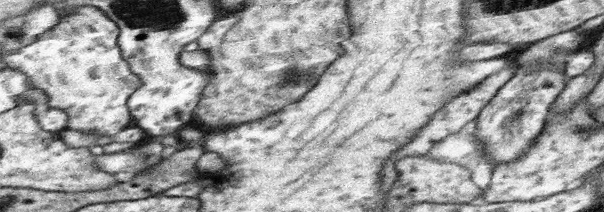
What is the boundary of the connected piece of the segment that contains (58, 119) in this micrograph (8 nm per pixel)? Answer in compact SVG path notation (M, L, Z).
M31 88L22 96L22 99L37 105L37 118L49 136L61 134L70 128L69 113L60 108L53 108L51 105L51 97L45 90Z

